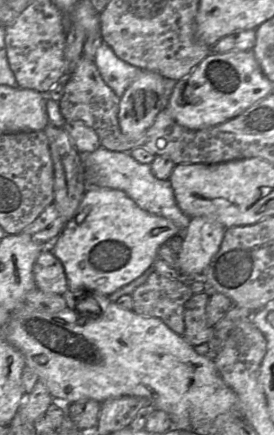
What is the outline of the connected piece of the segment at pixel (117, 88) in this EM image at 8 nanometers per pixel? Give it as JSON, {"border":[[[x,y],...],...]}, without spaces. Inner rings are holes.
{"border":[[[104,42],[96,51],[94,63],[105,84],[119,98],[143,71],[119,59]]]}

